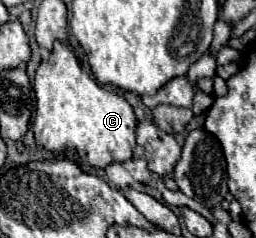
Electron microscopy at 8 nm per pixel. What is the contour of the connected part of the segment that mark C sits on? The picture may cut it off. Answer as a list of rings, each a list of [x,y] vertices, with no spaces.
[[[55,42],[49,58],[35,72],[35,140],[51,150],[61,152],[75,148],[87,152],[87,162],[95,168],[105,168],[111,162],[125,162],[135,148],[137,118],[131,104],[117,92],[105,90],[89,72],[81,68],[77,50],[69,42]]]

